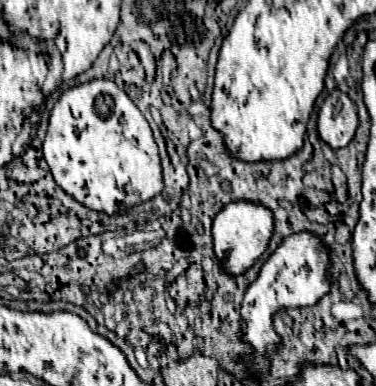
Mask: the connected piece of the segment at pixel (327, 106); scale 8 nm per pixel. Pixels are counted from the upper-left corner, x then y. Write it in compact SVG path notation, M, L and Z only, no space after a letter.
M334 89L326 97L326 101L318 113L320 137L332 149L340 149L352 141L356 127L358 127L358 113L356 113L354 101L340 89Z

